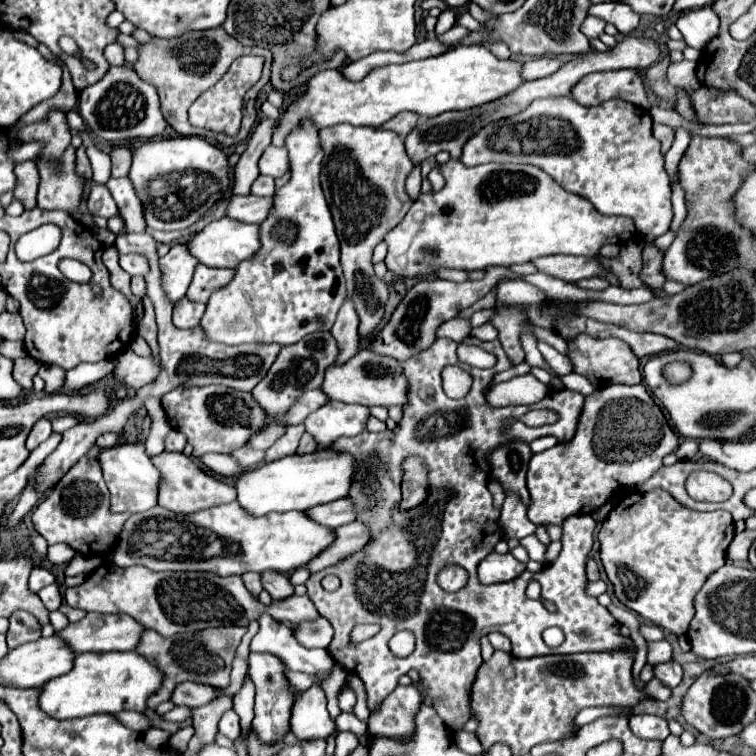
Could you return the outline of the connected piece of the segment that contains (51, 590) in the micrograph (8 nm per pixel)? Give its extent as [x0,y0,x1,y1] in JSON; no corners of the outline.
[39,584,61,610]

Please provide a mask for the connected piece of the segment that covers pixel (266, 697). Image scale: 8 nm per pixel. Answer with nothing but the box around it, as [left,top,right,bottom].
[249,654,293,742]

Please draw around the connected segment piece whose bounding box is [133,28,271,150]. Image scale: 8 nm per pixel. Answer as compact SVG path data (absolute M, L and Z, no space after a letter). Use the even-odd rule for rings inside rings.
M211 28L211 30L203 30L203 32L187 32L179 38L151 38L151 42L145 42L145 44L139 44L139 58L137 62L133 64L135 72L157 86L157 92L161 96L161 102L163 102L163 114L167 116L167 122L169 126L181 134L181 136L203 136L207 138L209 142L215 142L219 144L223 150L227 148L233 148L237 144L241 144L249 132L251 132L251 126L255 124L255 118L257 118L257 112L255 112L255 98L259 94L259 90L269 82L269 66L271 66L271 52L263 50L263 48L243 48L233 36L229 36L223 28ZM245 54L255 54L255 56L263 56L265 58L265 68L263 68L263 76L261 80L247 91L244 97L243 104L243 118L241 122L241 130L235 138L231 136L223 136L223 134L215 134L215 132L207 132L207 130L201 130L201 128L193 128L189 122L187 122L187 110L189 106L193 104L195 98L199 98L199 94L203 94L205 90L209 90L215 82L219 82L219 78L229 70L231 62L239 56L245 56Z

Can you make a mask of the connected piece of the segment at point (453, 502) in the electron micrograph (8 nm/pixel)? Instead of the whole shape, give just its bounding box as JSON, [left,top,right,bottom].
[305,336,625,730]

